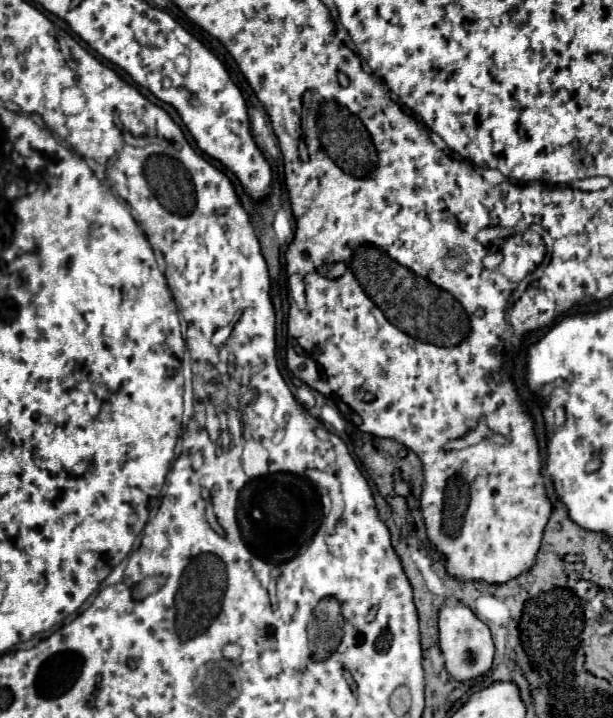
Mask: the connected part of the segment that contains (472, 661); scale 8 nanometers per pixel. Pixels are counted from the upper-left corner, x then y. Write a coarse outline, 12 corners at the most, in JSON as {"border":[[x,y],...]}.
{"border":[[441,604],[439,648],[457,682],[485,676],[493,638],[465,604]]}

